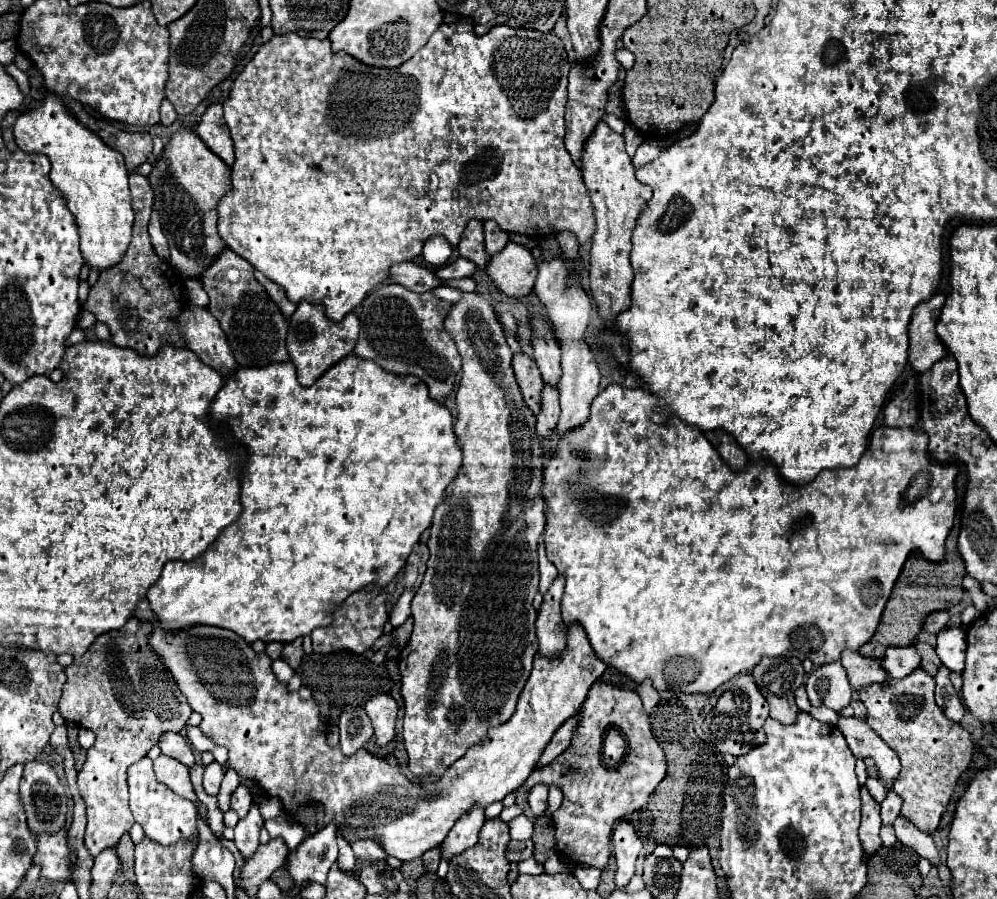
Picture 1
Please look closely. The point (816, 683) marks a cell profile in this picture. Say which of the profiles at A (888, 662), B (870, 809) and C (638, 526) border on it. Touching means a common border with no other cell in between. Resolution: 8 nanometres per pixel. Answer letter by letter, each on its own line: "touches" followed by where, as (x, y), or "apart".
A: apart
B: apart
C: touches (827, 663)

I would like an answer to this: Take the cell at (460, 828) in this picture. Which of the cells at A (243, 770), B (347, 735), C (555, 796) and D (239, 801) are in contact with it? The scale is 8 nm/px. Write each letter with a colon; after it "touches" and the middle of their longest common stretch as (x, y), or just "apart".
A: touches (458, 820)
B: apart
C: apart
D: apart

